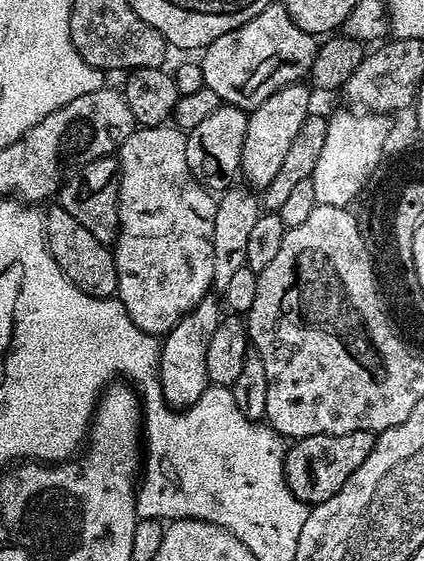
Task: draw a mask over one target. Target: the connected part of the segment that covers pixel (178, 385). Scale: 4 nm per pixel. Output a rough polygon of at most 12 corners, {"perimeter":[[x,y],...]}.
{"perimeter":[[207,295],[161,338],[158,382],[176,410],[211,386],[208,342],[222,322]]}

